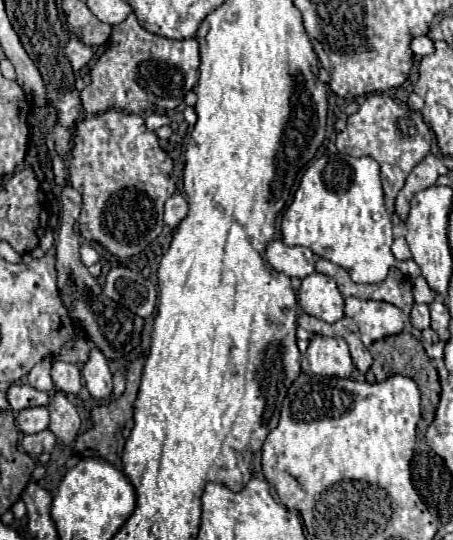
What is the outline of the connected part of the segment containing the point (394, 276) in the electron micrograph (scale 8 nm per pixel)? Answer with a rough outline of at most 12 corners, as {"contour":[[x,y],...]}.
{"contour":[[320,258],[316,270],[344,296],[390,302],[410,314],[410,278],[390,268],[378,284],[354,284],[344,268]]}

